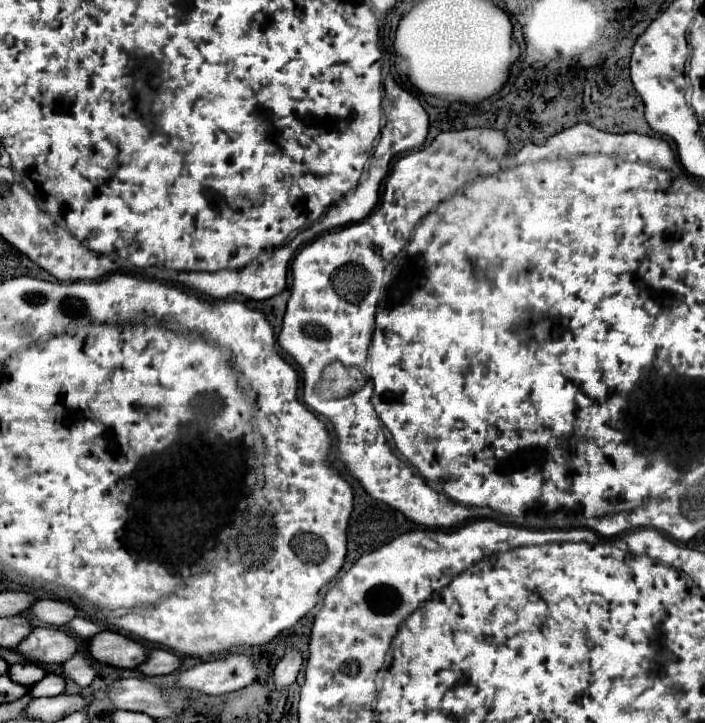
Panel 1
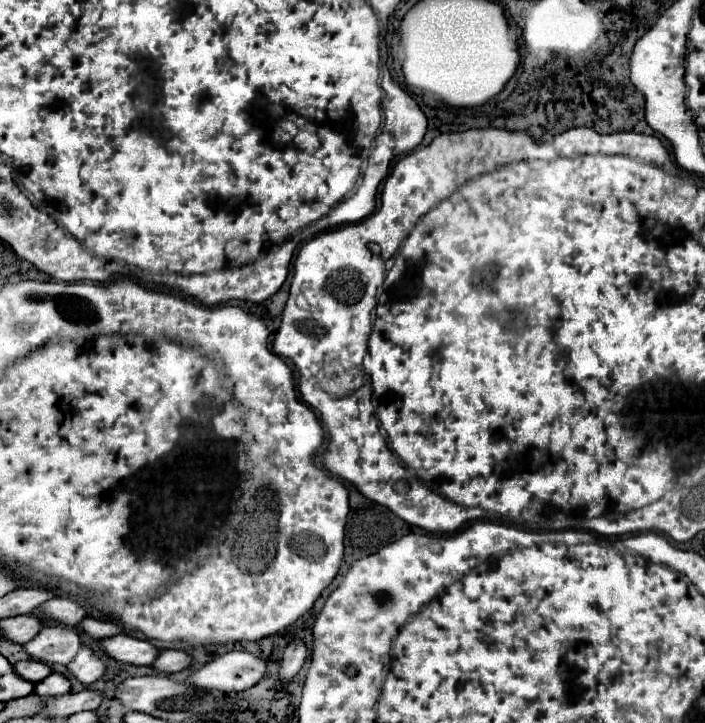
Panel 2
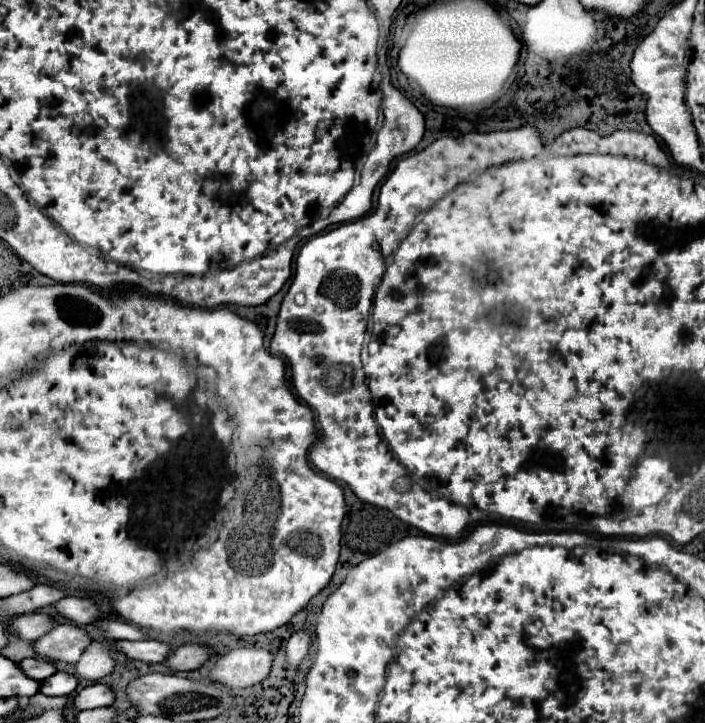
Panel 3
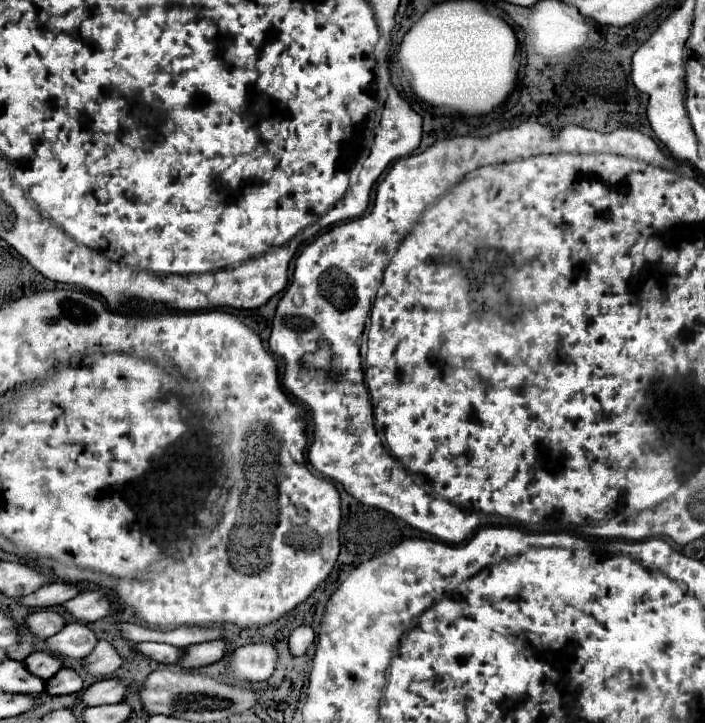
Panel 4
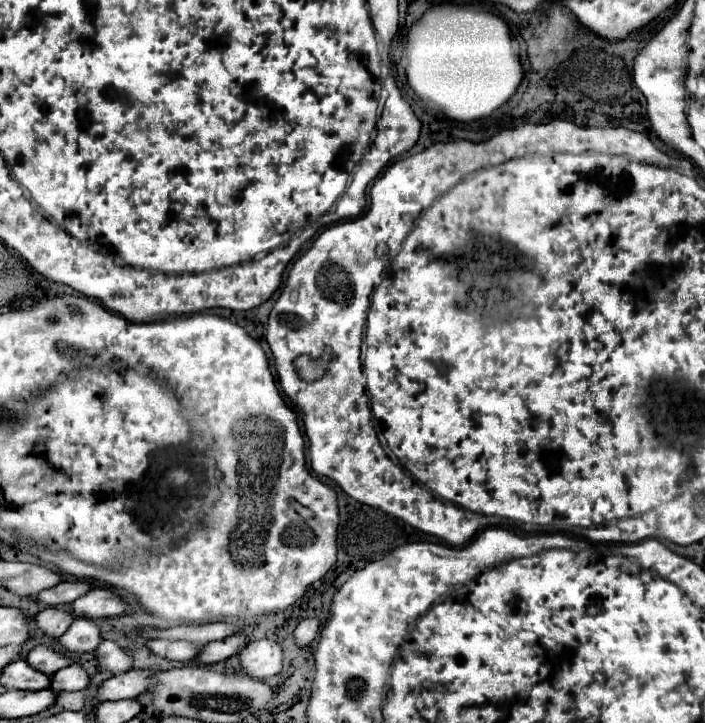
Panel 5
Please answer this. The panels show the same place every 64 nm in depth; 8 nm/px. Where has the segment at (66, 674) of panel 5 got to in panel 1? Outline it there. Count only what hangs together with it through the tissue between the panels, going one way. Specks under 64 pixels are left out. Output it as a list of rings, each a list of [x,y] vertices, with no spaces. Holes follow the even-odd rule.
[[[48,674],[40,682],[36,682],[28,692],[32,698],[42,698],[42,696],[58,696],[64,692],[64,678],[56,674]]]

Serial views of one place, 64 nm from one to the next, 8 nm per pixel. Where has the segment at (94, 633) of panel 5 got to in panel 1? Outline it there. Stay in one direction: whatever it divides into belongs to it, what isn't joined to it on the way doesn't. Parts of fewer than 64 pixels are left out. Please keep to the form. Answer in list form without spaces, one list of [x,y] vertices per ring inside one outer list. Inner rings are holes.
[[[40,626],[34,628],[30,636],[26,636],[14,650],[22,654],[28,662],[62,664],[76,654],[78,642],[70,632],[62,628]]]

